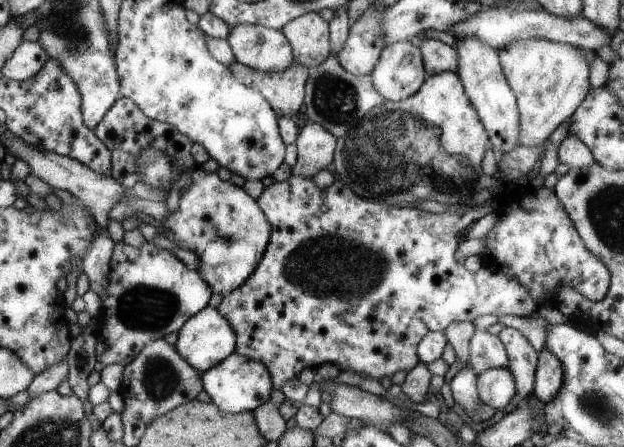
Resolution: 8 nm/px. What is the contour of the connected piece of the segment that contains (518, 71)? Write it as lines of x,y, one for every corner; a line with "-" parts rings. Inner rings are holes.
523,39
507,43
504,47
498,48
498,57
508,85
516,96
520,116
520,135
517,145
520,147
543,145
543,142
547,142
549,136
563,122
570,120
577,107
589,94
591,85
588,58
579,47
547,39

